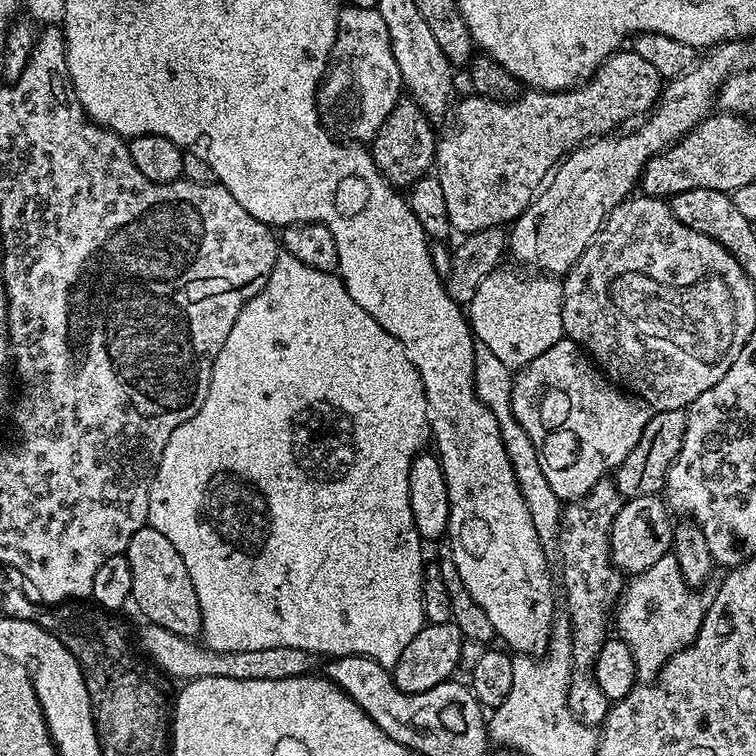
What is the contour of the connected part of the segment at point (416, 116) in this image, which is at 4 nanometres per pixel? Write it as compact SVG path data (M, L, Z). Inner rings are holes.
M401 98L394 110L386 114L386 122L382 122L378 134L370 142L370 151L372 161L392 187L406 190L433 167L438 132L432 129L432 124L429 116L411 98Z

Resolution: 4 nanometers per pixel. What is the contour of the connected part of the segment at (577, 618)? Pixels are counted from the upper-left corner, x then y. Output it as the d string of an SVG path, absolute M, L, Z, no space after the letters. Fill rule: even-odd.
M605 478L580 500L565 503L560 518L560 568L564 571L564 596L572 611L576 664L576 672L574 668L574 675L568 681L568 705L573 716L589 726L603 724L610 707L606 694L602 694L602 686L598 686L592 676L592 668L605 640L609 639L610 617L626 587L625 577L621 569L616 567L612 552L608 549L612 523L616 520L621 503L622 497L615 483Z

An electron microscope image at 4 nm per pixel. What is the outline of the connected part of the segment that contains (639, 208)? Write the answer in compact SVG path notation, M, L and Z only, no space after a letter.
M633 194L604 219L590 246L586 246L578 262L563 277L564 335L580 345L609 380L646 401L653 410L687 409L720 381L732 363L724 360L720 368L704 368L700 360L684 360L684 352L668 346L656 348L656 352L616 352L616 307L611 284L622 274L637 272L666 286L686 287L710 276L713 268L731 274L741 271L738 262L724 256L718 241L684 226L672 213L667 199Z

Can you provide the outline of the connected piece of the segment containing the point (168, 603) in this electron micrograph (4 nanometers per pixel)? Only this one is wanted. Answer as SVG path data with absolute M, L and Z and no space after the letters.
M146 526L130 538L126 553L132 571L131 603L145 616L148 624L157 624L179 636L196 638L201 635L204 623L200 613L198 594L194 594L194 582L182 554L174 550L174 542L159 530Z

